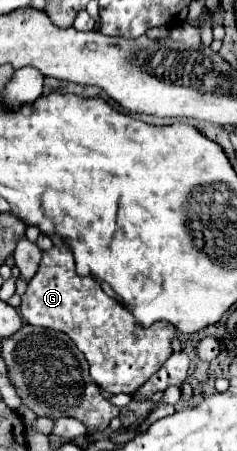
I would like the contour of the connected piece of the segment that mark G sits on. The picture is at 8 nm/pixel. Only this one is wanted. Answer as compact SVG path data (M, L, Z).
M67 245L43 251L41 265L21 297L19 311L29 325L67 333L89 361L91 379L99 385L99 389L113 395L133 395L173 353L171 343L175 337L175 327L167 321L157 321L151 327L141 329L119 301L103 293L97 281L75 273L73 253Z

